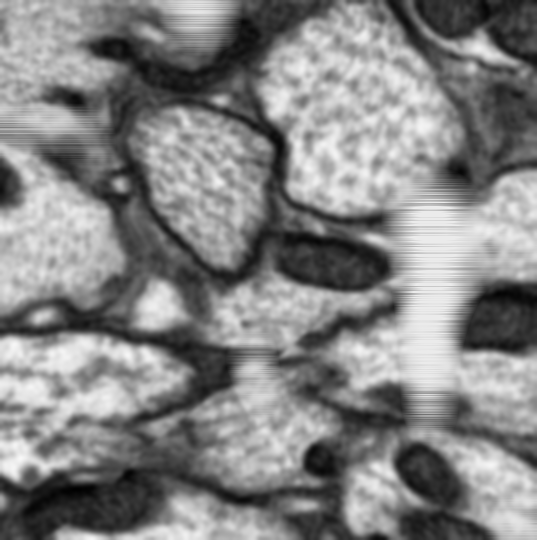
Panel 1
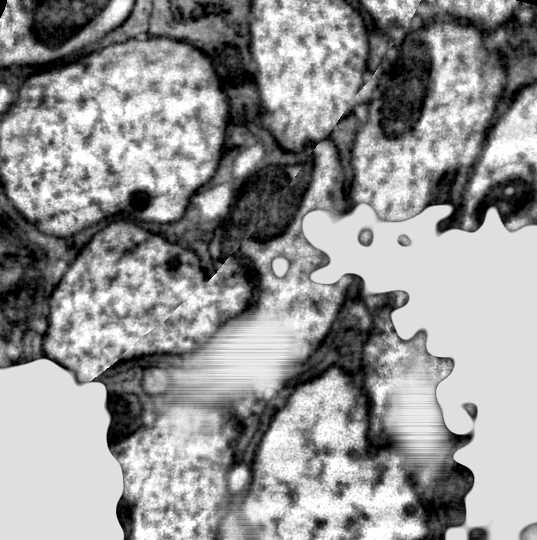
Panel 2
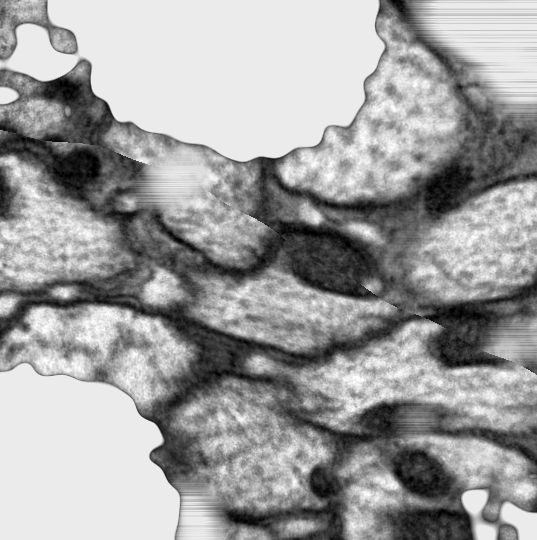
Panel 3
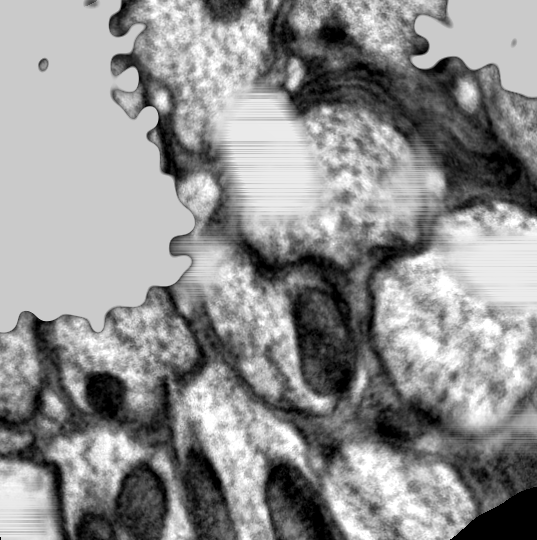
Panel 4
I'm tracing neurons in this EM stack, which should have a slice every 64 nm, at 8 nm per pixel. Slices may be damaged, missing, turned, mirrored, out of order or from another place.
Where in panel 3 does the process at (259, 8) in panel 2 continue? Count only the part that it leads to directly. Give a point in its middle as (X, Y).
(498, 245)

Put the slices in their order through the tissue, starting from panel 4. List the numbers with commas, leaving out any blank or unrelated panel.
4, 1, 3, 2

